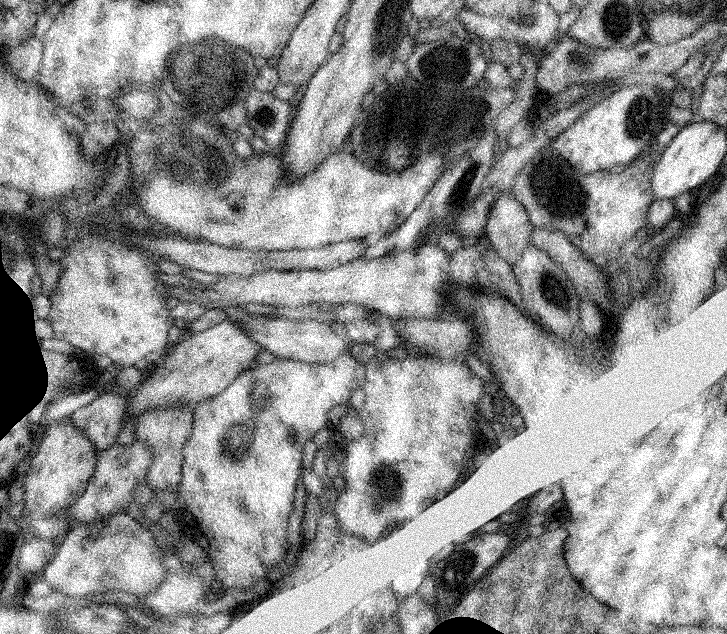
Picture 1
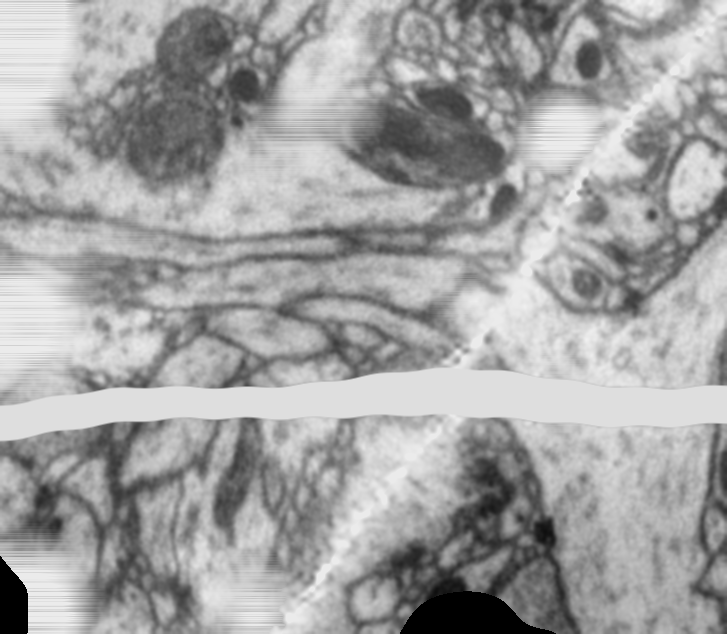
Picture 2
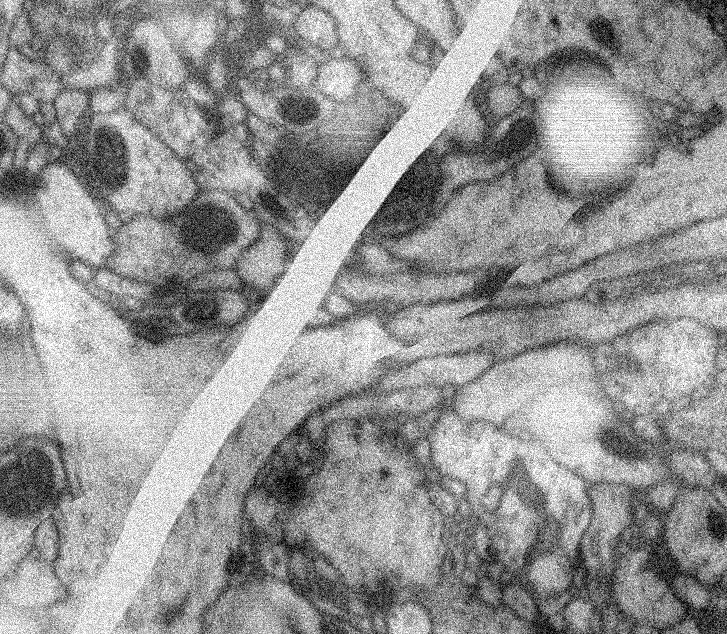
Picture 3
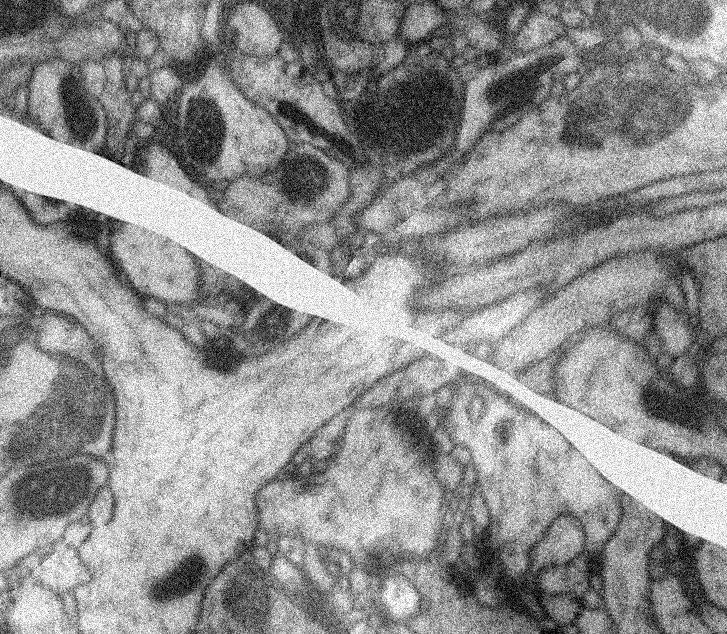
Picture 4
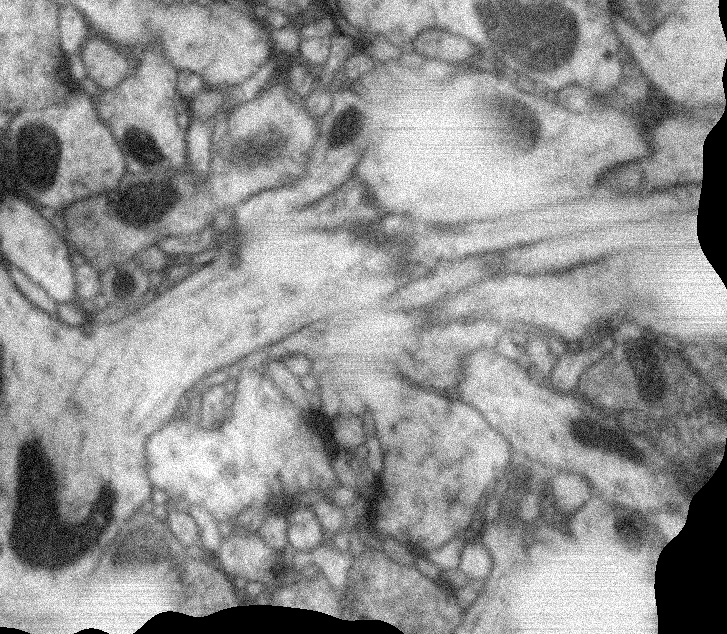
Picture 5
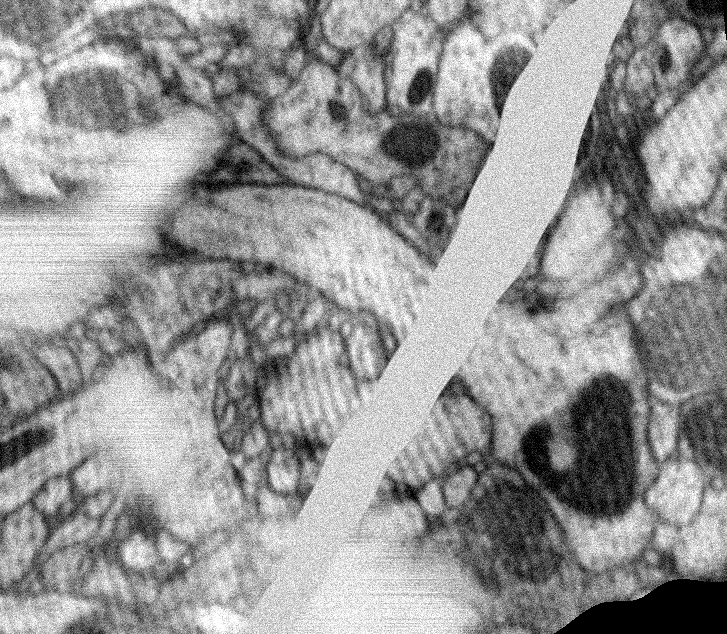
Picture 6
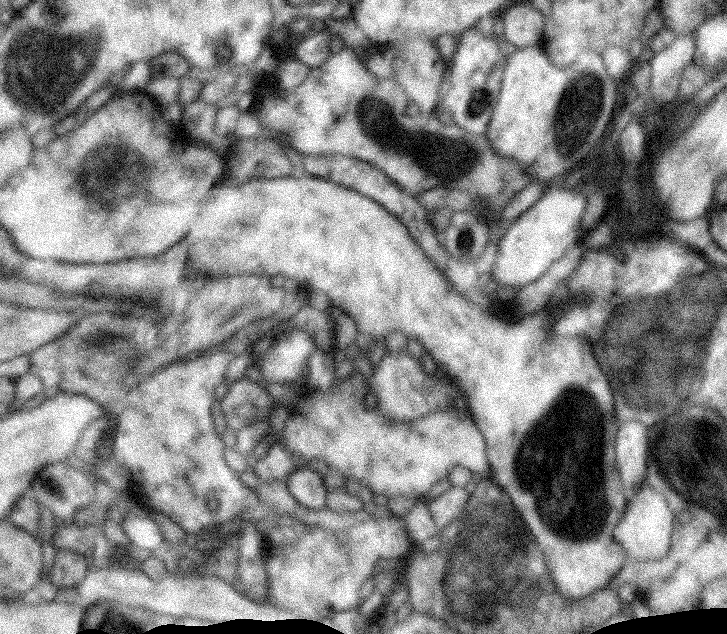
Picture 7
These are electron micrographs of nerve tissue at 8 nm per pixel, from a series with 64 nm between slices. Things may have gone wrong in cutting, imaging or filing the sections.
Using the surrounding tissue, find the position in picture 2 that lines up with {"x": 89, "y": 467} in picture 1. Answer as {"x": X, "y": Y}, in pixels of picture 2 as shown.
{"x": 95, "y": 535}

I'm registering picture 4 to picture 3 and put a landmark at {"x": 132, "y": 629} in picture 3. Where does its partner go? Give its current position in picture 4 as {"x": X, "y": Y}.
{"x": 133, "y": 597}

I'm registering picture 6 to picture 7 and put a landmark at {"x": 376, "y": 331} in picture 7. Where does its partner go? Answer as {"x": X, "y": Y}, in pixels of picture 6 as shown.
{"x": 345, "y": 303}

